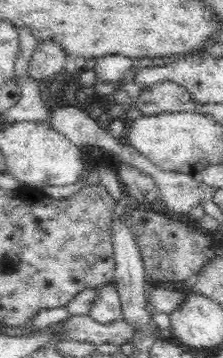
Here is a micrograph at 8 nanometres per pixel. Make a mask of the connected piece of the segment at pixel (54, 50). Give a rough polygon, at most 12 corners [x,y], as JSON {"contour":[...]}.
{"contour":[[41,41],[27,67],[41,83],[66,69],[63,47]]}

